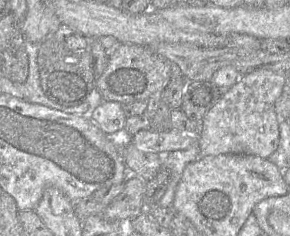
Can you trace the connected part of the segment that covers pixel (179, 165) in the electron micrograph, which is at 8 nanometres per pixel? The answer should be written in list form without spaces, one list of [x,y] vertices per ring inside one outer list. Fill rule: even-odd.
[[[198,142],[192,144],[184,150],[173,150],[160,153],[162,157],[162,167],[170,171],[169,182],[166,191],[159,200],[159,206],[171,207],[174,199],[175,189],[181,178],[186,165],[200,158]]]

